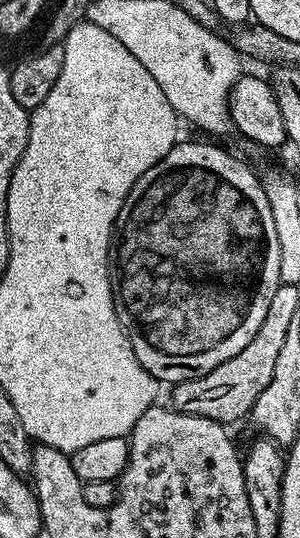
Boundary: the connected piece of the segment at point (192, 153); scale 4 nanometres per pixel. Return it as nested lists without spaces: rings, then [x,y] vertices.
[[[178,142],[138,182],[134,182],[134,190],[126,198],[122,210],[118,214],[112,229],[112,245],[108,248],[108,276],[112,280],[112,297],[118,314],[118,322],[128,335],[130,346],[142,362],[142,366],[157,382],[175,386],[184,380],[193,380],[199,376],[210,374],[214,366],[222,366],[234,354],[238,354],[258,334],[258,326],[262,326],[262,318],[266,318],[266,310],[270,310],[270,298],[274,298],[274,290],[280,285],[280,255],[278,254],[278,233],[274,230],[274,218],[270,215],[270,202],[266,202],[264,185],[261,177],[255,176],[236,156],[231,156],[224,148],[216,144],[184,144]]]

